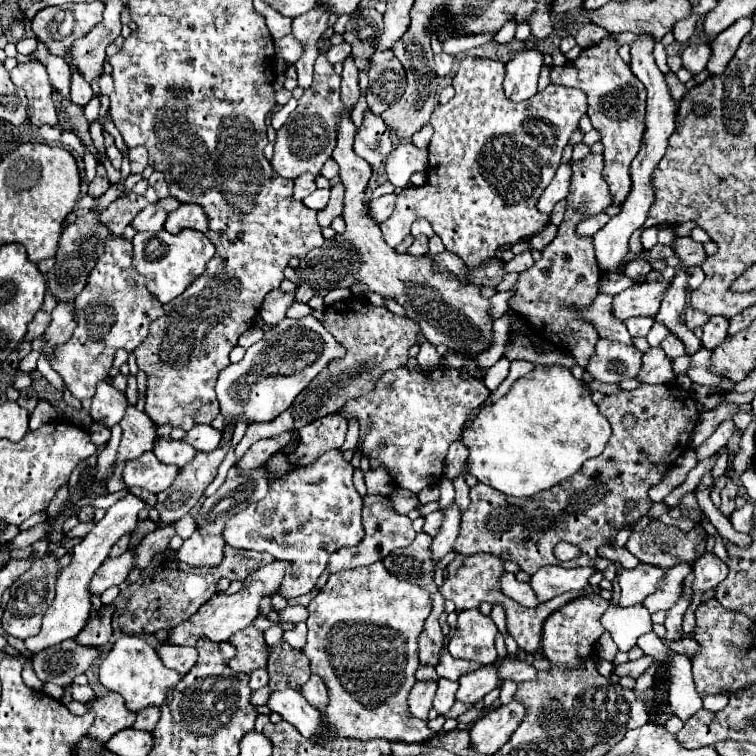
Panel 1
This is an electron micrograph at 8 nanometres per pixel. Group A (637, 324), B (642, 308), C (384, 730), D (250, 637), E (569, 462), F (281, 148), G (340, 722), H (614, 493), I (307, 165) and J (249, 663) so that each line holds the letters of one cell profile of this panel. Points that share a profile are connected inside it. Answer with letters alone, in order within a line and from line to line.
A
B
C G
D J
E
F I
H

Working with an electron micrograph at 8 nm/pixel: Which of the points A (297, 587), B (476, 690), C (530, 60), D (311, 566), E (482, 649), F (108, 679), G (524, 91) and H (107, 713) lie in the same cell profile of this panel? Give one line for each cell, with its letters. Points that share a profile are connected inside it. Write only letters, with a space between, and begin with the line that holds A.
A D
B
C G
E
F
H

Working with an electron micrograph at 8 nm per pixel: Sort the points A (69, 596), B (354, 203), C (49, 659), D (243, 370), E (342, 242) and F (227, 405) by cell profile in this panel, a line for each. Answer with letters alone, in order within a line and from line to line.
A
B E
C
D F

